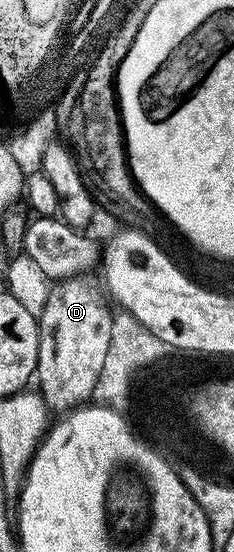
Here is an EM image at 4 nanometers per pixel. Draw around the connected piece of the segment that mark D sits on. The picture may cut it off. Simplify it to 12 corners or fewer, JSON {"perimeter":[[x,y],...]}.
{"perimeter":[[90,275],[52,283],[34,379],[48,409],[95,395],[113,312]]}

